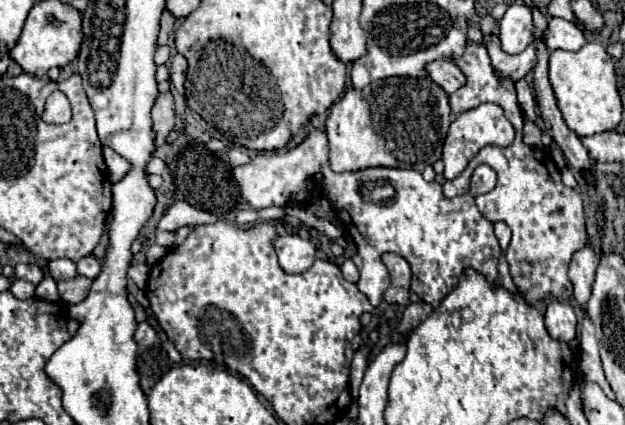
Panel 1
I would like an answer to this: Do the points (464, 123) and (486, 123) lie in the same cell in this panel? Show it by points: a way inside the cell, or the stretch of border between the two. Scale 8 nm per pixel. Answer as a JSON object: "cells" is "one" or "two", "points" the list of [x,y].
{"cells":"one","points":[[476,118]]}

